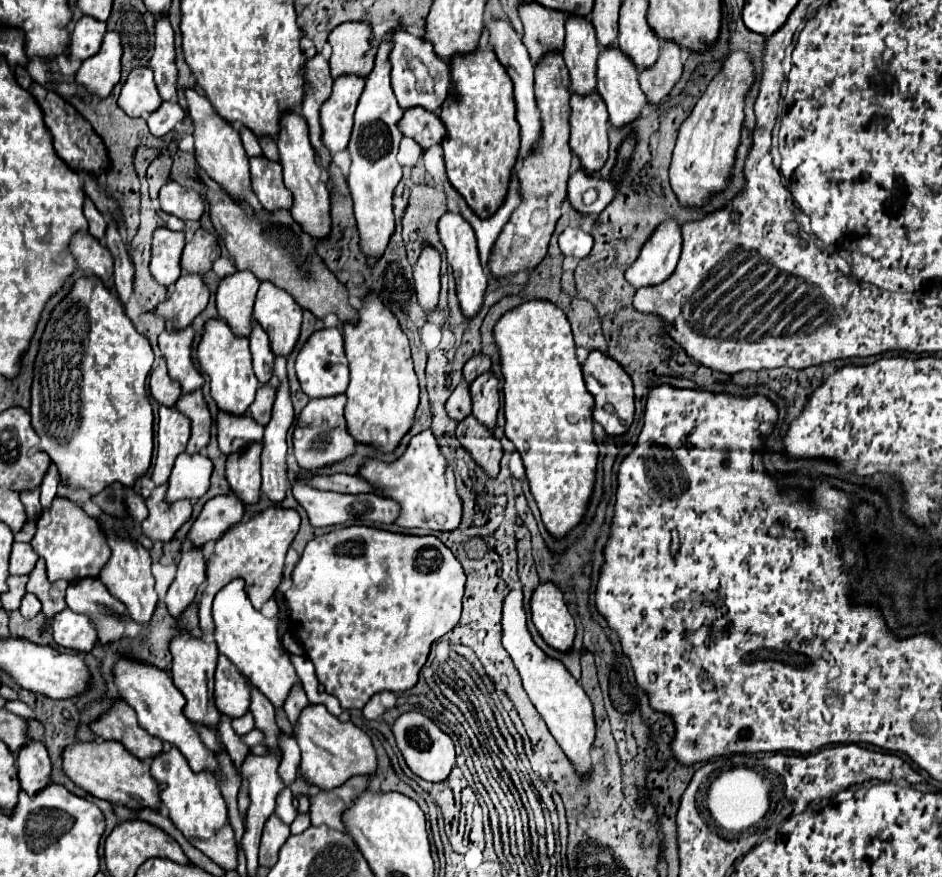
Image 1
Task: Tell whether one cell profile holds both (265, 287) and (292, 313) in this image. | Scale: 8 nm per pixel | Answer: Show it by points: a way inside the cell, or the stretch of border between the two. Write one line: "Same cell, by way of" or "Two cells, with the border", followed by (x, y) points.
Same cell, by way of (281, 298)

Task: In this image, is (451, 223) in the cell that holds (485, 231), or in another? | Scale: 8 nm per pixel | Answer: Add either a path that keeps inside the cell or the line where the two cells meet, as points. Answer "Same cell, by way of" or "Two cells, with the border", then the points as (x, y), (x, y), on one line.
Two cells, with the border (461, 214), (462, 218), (469, 222), (470, 226), (474, 229), (480, 262), (486, 268)

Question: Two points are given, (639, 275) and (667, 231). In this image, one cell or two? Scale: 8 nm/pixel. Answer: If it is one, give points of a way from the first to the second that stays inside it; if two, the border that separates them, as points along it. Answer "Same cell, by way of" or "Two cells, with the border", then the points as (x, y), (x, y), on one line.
Same cell, by way of (655, 255)

